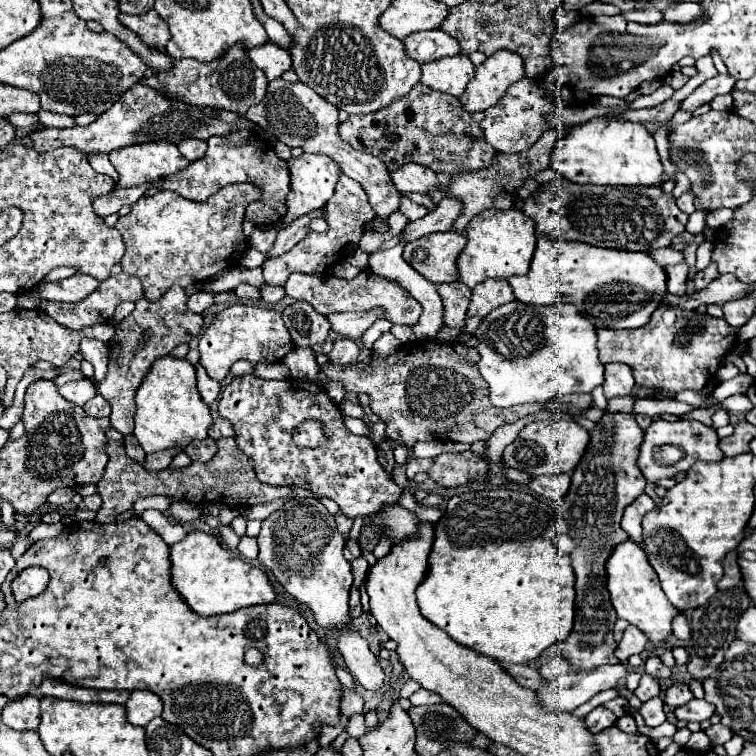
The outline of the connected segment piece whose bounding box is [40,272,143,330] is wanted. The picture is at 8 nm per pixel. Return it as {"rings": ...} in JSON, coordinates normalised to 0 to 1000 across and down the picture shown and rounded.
{"rings":[[[157,360],[155,365],[147,365],[147,368],[142,368],[139,373],[134,373],[131,381],[128,381],[120,392],[115,392],[115,394],[110,394],[110,397],[104,397],[104,399],[79,401],[57,398],[53,407],[82,431],[97,437],[108,437],[116,431],[126,431],[126,429],[139,429],[139,426],[149,418],[152,407],[155,407],[163,397],[176,397],[176,399],[179,399],[179,397],[184,397],[184,394],[189,394],[187,370],[179,368],[179,365],[173,365],[173,362]]]}

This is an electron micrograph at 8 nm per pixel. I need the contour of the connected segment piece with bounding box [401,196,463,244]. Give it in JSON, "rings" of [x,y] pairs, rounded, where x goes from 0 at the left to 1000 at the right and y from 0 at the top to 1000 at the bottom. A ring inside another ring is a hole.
{"rings":[[[589,259],[570,283],[560,286],[557,291],[538,294],[538,299],[530,307],[530,320],[538,323],[538,320],[546,320],[557,312],[594,304],[599,299],[599,294],[604,291],[604,286],[610,283],[610,278],[612,278],[612,270],[607,265]]]}

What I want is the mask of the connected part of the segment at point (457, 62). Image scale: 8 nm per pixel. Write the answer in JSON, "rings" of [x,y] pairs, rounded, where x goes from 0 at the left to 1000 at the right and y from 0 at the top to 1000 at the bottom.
{"rings":[[[597,74],[565,82],[557,87],[557,108],[573,119],[591,122],[597,127],[610,127],[618,108],[628,101],[628,87],[620,74]]]}

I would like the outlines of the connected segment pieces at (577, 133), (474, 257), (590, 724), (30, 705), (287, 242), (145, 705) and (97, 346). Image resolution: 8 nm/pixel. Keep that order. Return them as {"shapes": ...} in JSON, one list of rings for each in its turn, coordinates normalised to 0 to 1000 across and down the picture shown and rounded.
{"shapes":[[[[787,156],[747,172],[729,201],[729,222],[761,243],[787,246],[872,246],[877,230],[866,185],[853,164],[819,156]]],[[[642,278],[634,280],[618,299],[618,325],[610,331],[604,341],[607,370],[618,381],[628,381],[628,376],[644,368],[671,370],[681,362],[697,362],[700,349],[708,331],[708,294],[694,286],[689,278]]],[[[790,934],[787,939],[782,939],[782,942],[774,947],[776,963],[782,963],[784,971],[790,971],[790,968],[806,963],[806,960],[811,960],[813,952],[816,952],[816,947],[813,947],[808,939],[798,937],[798,934]]],[[[30,921],[30,923],[12,929],[4,937],[1,950],[4,950],[7,960],[12,960],[17,966],[49,966],[52,944],[54,944],[52,942],[52,923]]],[[[417,278],[411,283],[403,283],[403,286],[393,288],[393,291],[388,291],[380,302],[369,304],[369,310],[366,310],[358,331],[353,333],[353,341],[364,341],[364,339],[372,339],[380,331],[385,331],[393,320],[398,320],[409,310],[411,291],[414,288],[425,288],[425,286],[427,286],[427,278]]],[[[179,913],[165,931],[168,952],[176,960],[192,960],[205,947],[213,947],[213,926],[200,913]]],[[[110,447],[104,455],[104,466],[112,471],[112,476],[118,476],[126,487],[126,505],[136,503],[142,495],[142,479],[144,479],[144,458],[134,450],[120,450],[120,447]]]]}

